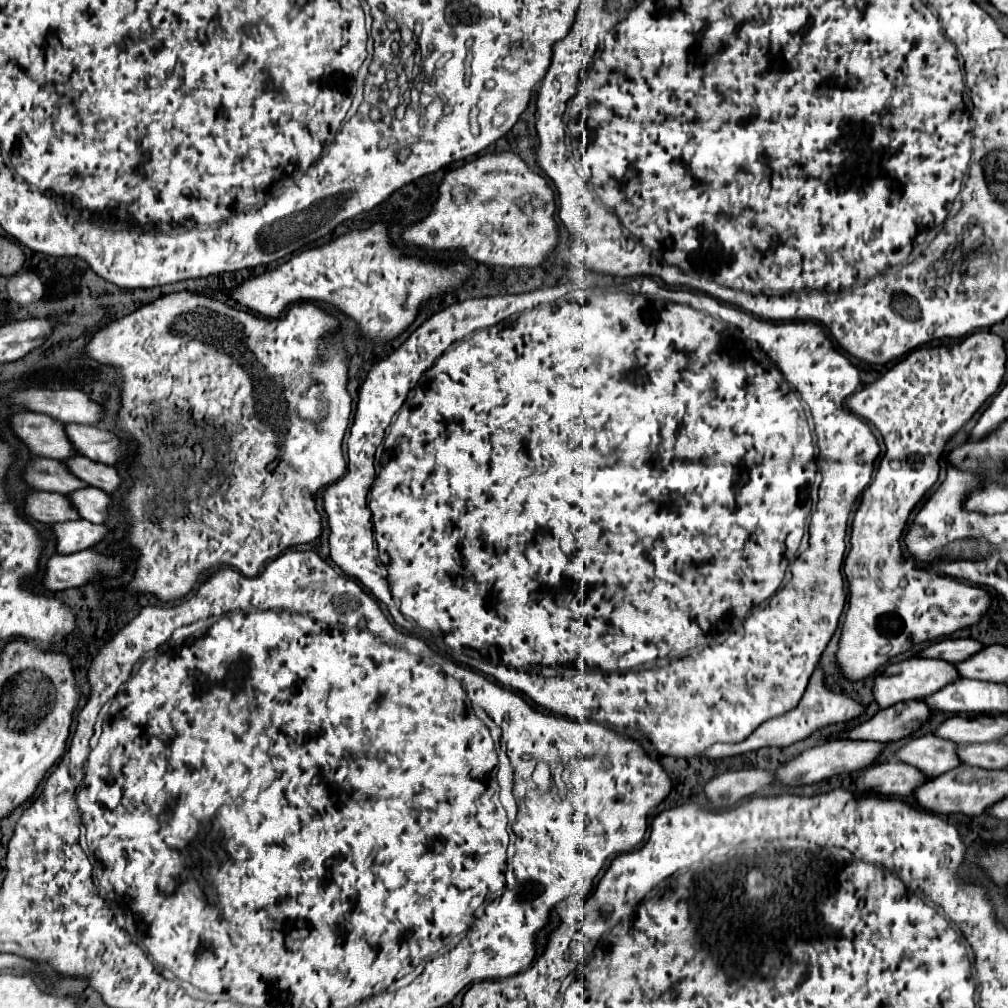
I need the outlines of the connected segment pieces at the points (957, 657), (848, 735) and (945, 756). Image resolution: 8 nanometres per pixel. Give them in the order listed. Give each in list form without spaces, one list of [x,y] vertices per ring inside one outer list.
[[[946,638],[920,650],[916,656],[918,658],[940,658],[946,662],[960,662],[962,658],[970,658],[970,654],[974,654],[974,650],[980,650],[980,648],[982,644],[978,644],[972,638],[964,638],[964,640]]]
[[[908,700],[908,702],[894,704],[886,710],[880,710],[870,720],[858,724],[856,728],[838,732],[832,738],[892,742],[918,730],[930,718],[930,714],[932,710],[926,710],[926,706],[922,706],[918,700]]]
[[[926,734],[926,736],[910,738],[894,752],[894,758],[898,762],[918,768],[928,778],[934,778],[958,766],[958,758],[954,758],[954,746],[956,744],[952,742],[942,742],[932,734]]]

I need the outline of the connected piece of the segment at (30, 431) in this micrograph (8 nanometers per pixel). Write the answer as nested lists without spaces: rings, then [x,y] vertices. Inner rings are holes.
[[[16,412],[10,416],[10,426],[32,454],[46,458],[70,458],[70,454],[76,454],[66,442],[66,434],[62,434],[62,424],[46,414]]]

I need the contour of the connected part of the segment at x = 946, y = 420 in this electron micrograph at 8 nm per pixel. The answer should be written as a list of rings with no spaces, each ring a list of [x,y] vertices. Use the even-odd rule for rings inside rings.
[[[974,332],[966,336],[962,342],[956,342],[956,346],[942,344],[930,348],[916,348],[914,352],[908,354],[908,358],[894,364],[874,384],[866,386],[864,390],[848,398],[848,406],[854,408],[854,414],[868,420],[880,430],[884,438],[886,454],[882,456],[874,482],[862,494],[862,502],[854,514],[852,536],[850,536],[852,548],[844,562],[844,574],[850,584],[848,586],[850,606],[846,612],[836,658],[846,678],[850,680],[868,678],[878,670],[878,666],[888,662],[892,656],[898,656],[920,642],[936,640],[940,636],[952,634],[958,628],[976,624],[982,618],[982,614],[988,610],[990,596],[984,588],[962,584],[934,570],[912,568],[908,560],[902,558],[900,538],[912,508],[938,480],[938,472],[940,472],[938,462],[944,452],[946,440],[960,426],[964,426],[972,418],[972,414],[1000,388],[1004,372],[1006,372],[1006,352],[1004,352],[1002,338],[992,332]]]

